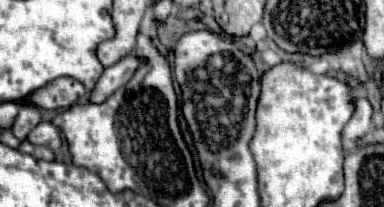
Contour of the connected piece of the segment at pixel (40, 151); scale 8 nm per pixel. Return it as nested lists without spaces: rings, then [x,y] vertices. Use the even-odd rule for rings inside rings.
[[[22,142],[18,150],[30,154],[30,156],[34,156],[34,158],[40,158],[40,160],[54,160],[52,150],[46,148],[46,146],[36,146],[36,144],[30,144],[30,142]]]

